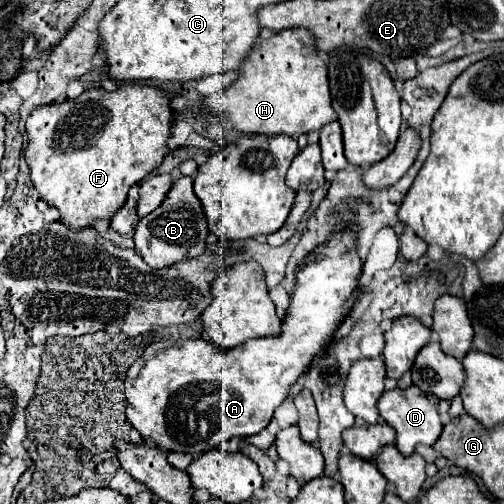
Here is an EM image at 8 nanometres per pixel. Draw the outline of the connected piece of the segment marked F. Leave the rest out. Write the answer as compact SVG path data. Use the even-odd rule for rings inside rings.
M122 84L116 92L92 88L84 90L76 100L36 108L26 120L28 148L24 152L32 184L46 204L58 208L60 222L70 230L74 228L74 232L90 228L96 220L110 220L124 206L130 186L162 164L168 154L166 140L170 138L170 126L170 100L162 90L142 84Z

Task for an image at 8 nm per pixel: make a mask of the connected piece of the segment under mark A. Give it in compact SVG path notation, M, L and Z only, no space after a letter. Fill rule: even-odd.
M350 226L340 232L332 232L328 242L320 244L310 256L310 262L296 272L296 284L290 294L290 306L282 320L282 330L278 336L262 336L252 338L236 348L222 350L216 344L196 338L196 340L162 340L150 344L142 358L134 362L126 374L126 418L128 422L142 434L150 444L160 446L164 452L190 452L192 456L200 456L224 440L234 436L248 438L264 430L276 406L284 402L290 394L290 388L302 376L302 372L312 364L318 352L330 344L334 338L342 318L344 308L350 298L358 294L358 280L362 272L362 260L356 252L356 230Z

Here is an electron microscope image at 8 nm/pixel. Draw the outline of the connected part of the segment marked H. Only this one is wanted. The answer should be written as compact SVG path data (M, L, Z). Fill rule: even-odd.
M280 30L268 40L260 40L244 58L238 78L218 94L204 98L206 110L234 124L244 134L300 136L320 130L338 116L332 110L328 72L318 56L314 36L308 30Z

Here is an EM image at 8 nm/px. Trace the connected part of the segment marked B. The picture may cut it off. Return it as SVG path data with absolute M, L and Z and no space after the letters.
M182 176L176 180L160 208L144 216L136 230L134 230L134 244L142 260L152 266L152 268L168 268L176 262L188 260L188 258L198 258L206 250L206 236L208 236L208 226L206 218L202 212L202 204L196 198L192 190L192 178Z

